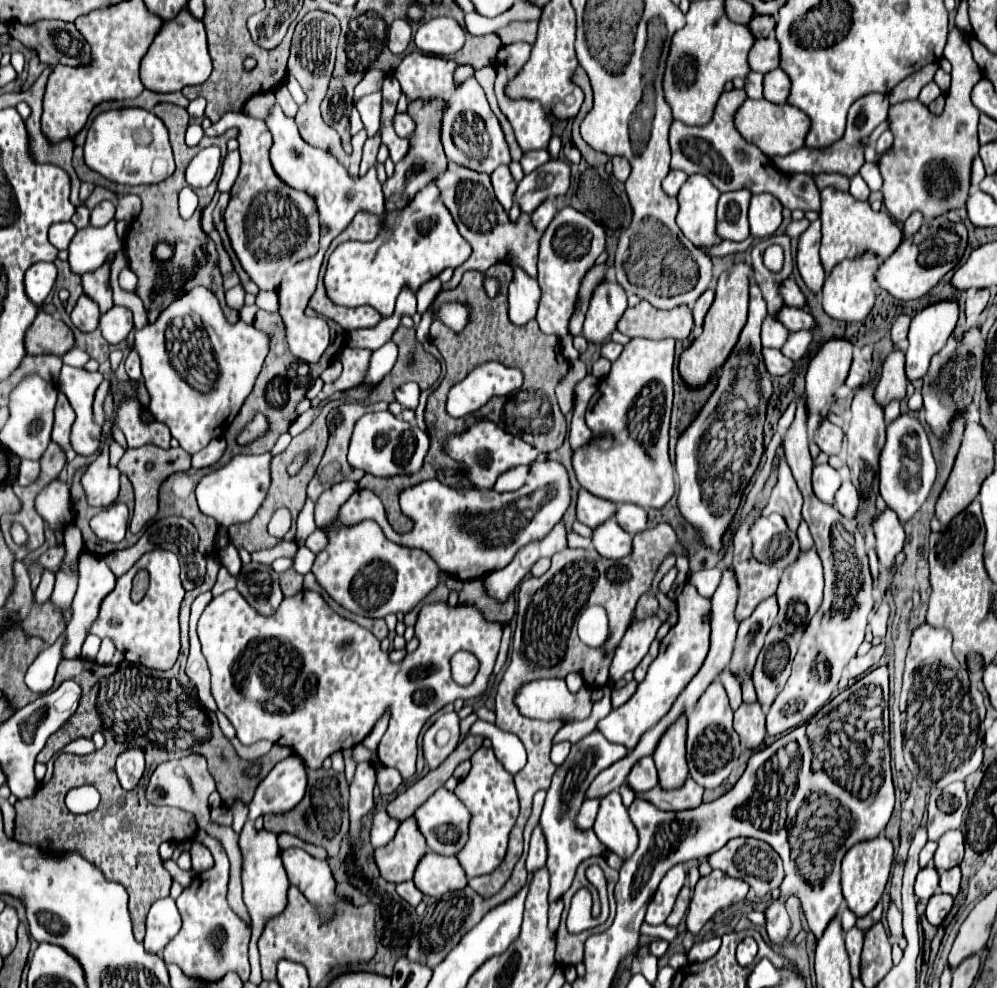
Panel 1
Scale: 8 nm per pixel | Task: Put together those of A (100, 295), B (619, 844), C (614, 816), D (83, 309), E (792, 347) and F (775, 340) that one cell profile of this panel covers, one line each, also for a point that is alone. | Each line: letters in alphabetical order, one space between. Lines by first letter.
A
B C
D
E
F

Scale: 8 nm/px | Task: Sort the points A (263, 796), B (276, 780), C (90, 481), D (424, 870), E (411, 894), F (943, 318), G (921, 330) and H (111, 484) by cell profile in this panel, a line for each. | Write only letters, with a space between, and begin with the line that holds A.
A B
C H
D
E
F G

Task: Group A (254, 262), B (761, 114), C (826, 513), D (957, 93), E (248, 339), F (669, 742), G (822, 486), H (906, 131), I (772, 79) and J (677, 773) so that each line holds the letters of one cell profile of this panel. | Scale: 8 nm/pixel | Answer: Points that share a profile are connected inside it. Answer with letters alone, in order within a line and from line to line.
A
B
C
D H
E
F J
G
I

